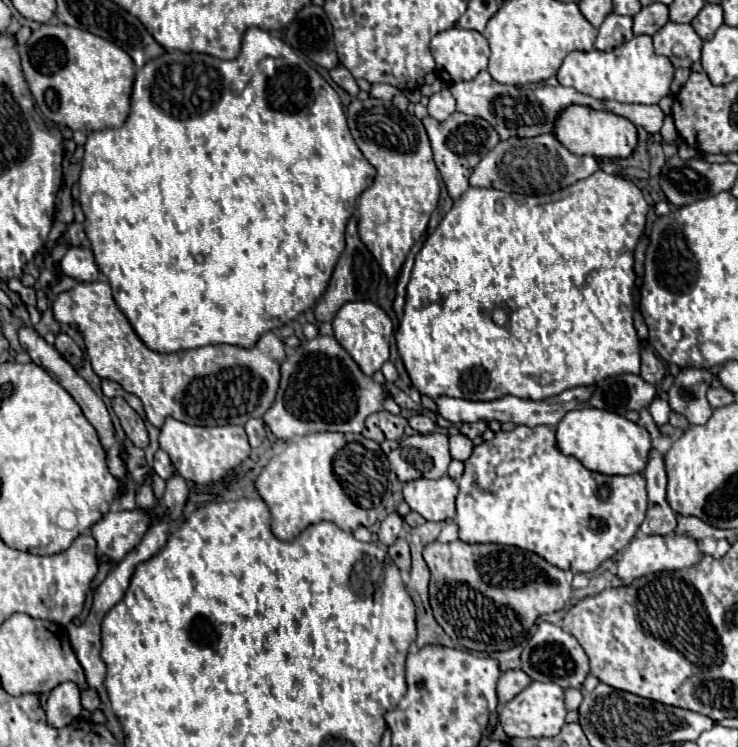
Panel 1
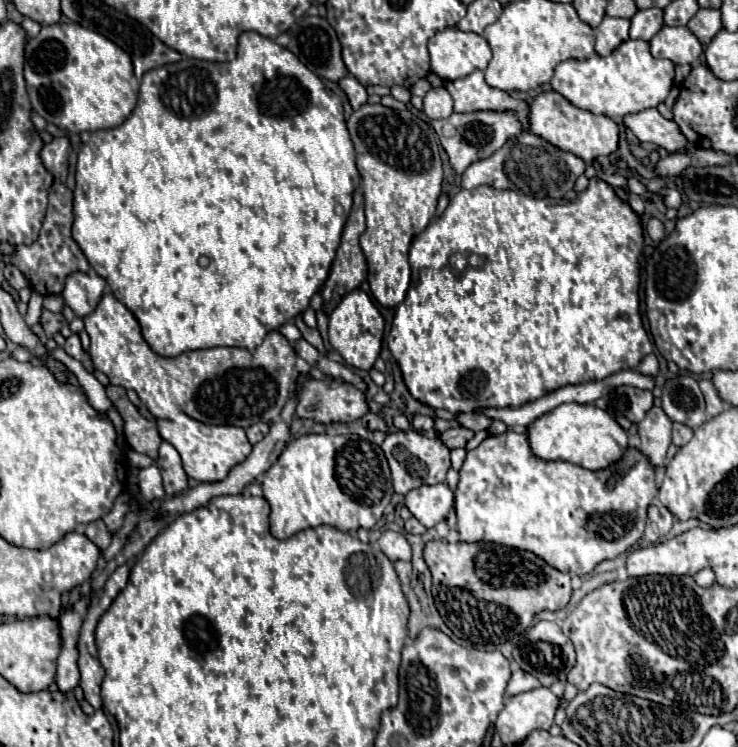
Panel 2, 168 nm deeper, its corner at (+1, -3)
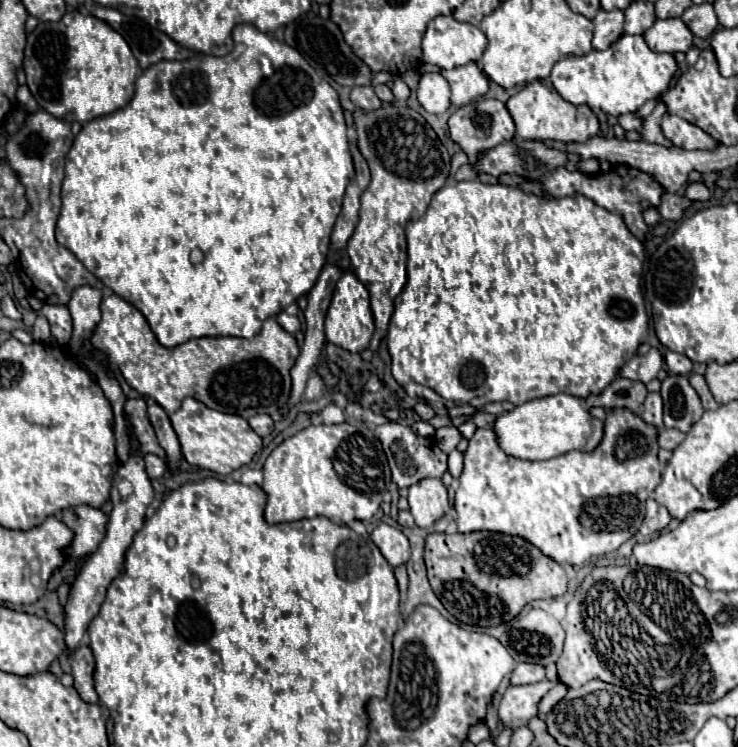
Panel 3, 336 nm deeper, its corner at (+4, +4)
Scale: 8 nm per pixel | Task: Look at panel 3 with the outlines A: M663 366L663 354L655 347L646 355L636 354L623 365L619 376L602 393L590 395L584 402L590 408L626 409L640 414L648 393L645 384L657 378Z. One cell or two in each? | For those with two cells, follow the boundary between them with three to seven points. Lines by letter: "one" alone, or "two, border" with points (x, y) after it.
A: two, border (619, 376), (640, 380), (644, 384)

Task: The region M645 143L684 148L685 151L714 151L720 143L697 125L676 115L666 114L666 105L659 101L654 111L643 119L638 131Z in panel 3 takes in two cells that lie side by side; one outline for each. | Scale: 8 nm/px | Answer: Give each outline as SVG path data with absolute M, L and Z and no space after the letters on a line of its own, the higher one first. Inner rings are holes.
M659 101L654 107L654 111L648 115L648 117L643 119L641 130L638 131L641 135L641 139L645 143L651 143L656 145L663 145L665 147L673 147L673 142L665 138L662 131L661 120L666 114L666 105Z
M665 114L660 127L665 138L673 142L673 146L684 148L685 151L714 151L714 148L720 145L717 139L702 131L700 127L676 115Z

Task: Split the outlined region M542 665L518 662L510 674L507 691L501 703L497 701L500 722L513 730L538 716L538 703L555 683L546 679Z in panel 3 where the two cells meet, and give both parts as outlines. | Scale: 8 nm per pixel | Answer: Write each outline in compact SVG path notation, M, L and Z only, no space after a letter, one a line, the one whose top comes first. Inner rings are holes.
M518 662L510 674L508 683L513 685L527 685L545 680L545 668L542 665Z
M545 678L543 681L527 685L507 683L501 703L497 701L500 722L513 730L519 729L531 718L538 716L538 703L555 683Z

